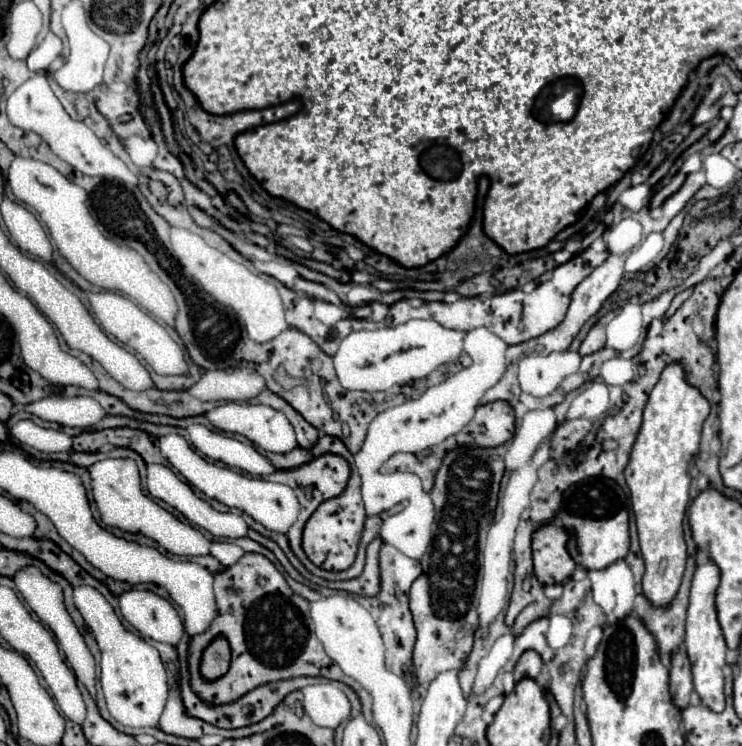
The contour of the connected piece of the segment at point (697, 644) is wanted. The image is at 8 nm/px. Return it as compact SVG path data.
M710 560L696 568L692 590L690 590L690 606L686 616L686 654L692 666L694 690L698 692L702 704L712 712L722 712L726 706L724 698L724 674L722 668L726 664L726 642L714 612L714 588L718 588L718 568L710 564Z

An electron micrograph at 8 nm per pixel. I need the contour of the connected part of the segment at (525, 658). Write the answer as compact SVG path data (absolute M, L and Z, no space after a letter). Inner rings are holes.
M524 652L522 658L518 660L516 668L514 668L514 680L520 682L522 678L538 678L540 674L540 668L542 668L542 658L536 654L536 652Z

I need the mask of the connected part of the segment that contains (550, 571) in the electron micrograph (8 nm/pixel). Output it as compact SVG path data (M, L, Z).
M546 524L534 532L534 574L542 584L564 584L572 576L576 564L570 560L566 540L566 532L554 524Z

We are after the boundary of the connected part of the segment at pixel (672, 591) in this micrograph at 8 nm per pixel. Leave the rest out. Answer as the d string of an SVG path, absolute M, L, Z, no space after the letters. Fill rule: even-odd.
M680 364L664 368L658 384L652 388L644 408L644 422L626 466L626 484L630 488L630 502L636 516L640 550L646 564L642 578L644 596L654 608L672 604L686 566L684 544L684 514L690 500L690 462L698 454L702 424L710 414L708 400L686 384L686 374Z

